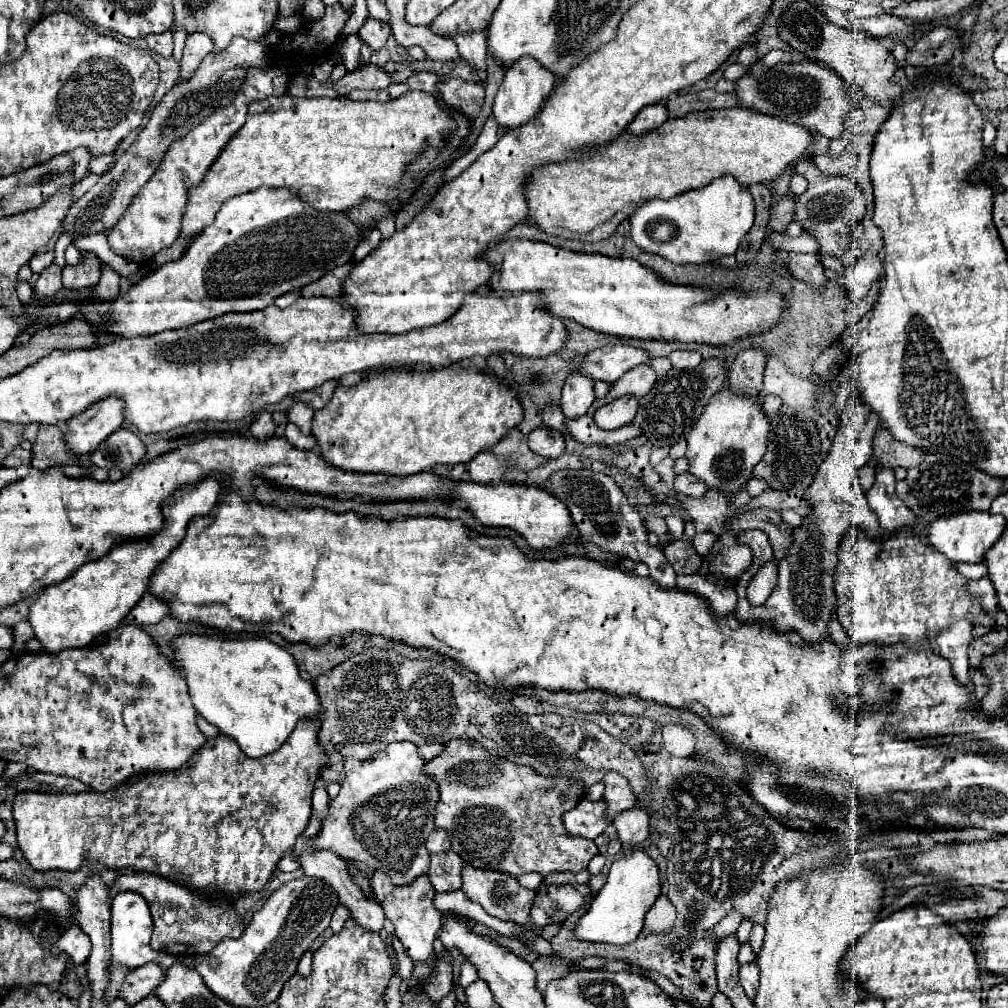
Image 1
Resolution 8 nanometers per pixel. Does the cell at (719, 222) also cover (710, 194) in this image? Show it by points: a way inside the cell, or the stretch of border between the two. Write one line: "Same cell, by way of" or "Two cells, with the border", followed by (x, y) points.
Same cell, by way of (718, 208)

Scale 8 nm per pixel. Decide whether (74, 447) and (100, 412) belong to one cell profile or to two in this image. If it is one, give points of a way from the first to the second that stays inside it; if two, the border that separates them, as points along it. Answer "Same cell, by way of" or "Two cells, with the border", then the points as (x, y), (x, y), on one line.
Same cell, by way of (88, 437)

